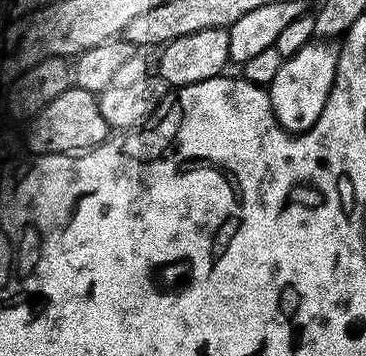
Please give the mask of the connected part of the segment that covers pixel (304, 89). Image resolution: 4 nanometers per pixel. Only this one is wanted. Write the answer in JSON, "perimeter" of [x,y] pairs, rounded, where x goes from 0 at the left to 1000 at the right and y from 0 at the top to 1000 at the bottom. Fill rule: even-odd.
{"perimeter":[[[902,112],[844,118],[820,146],[770,169],[765,202],[740,225],[732,261],[754,337],[790,376],[825,376],[874,337],[874,315],[885,315],[885,292],[907,258],[921,177],[923,129]]]}

